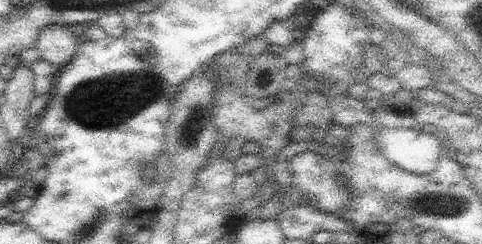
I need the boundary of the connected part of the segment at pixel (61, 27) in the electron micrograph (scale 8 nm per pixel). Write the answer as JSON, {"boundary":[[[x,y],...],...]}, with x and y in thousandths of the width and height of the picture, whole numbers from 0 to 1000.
{"boundary":[[[112,90],[83,123],[75,197],[85,213],[85,238],[104,262],[135,275],[162,213],[162,164],[145,123],[145,98]]]}

